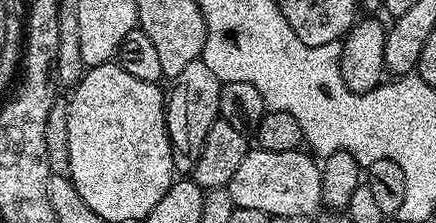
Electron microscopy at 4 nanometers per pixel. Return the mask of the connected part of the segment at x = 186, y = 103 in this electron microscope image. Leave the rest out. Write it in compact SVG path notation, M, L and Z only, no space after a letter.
M202 59L188 62L188 66L179 76L173 80L168 88L166 101L166 129L170 135L172 150L172 162L174 171L178 174L193 173L196 162L204 150L204 138L208 138L208 130L220 119L220 90L223 81L208 70L208 66Z

